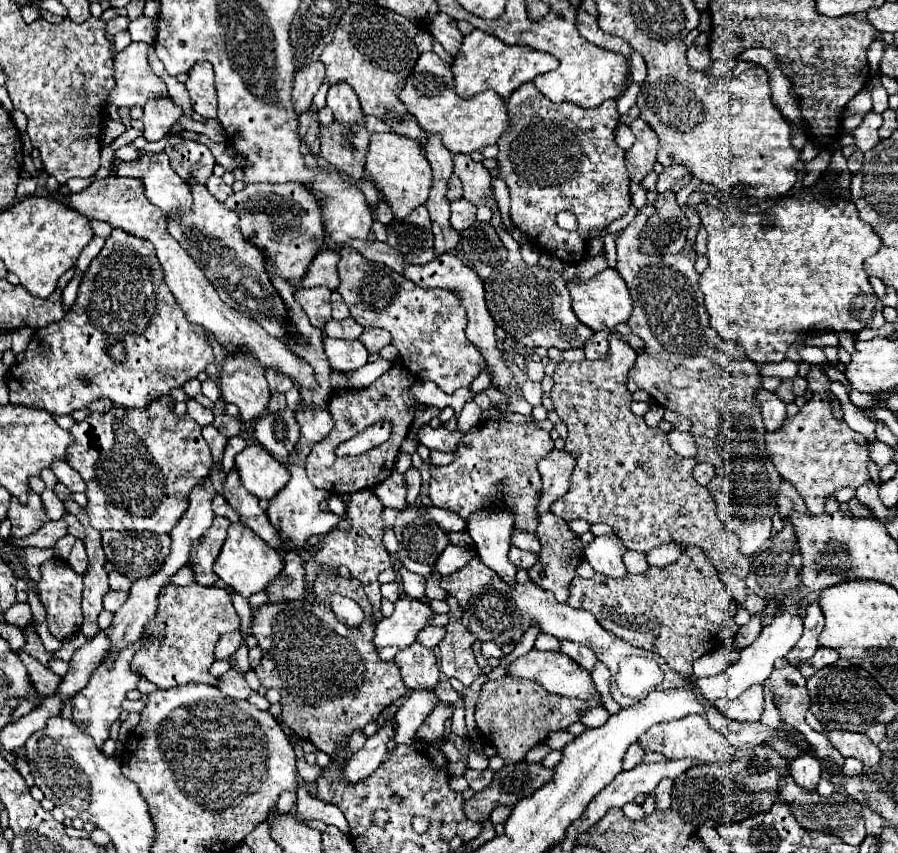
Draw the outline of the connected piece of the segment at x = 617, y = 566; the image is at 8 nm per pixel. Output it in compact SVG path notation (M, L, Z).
M615 533L595 537L591 543L585 545L585 561L601 575L609 577L623 577L627 575L621 555L625 553L623 543L617 539Z

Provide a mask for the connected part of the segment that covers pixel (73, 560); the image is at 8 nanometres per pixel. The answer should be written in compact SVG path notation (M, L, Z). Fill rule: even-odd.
M79 539L75 541L67 563L73 567L75 573L79 573L79 575L85 575L87 573L87 553L83 551L83 541L79 541Z

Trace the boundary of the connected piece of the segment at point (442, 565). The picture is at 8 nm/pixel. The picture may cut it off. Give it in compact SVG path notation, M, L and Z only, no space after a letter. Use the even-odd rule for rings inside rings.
M449 543L447 549L441 553L441 557L435 561L435 569L441 575L451 575L451 573L459 571L473 557L475 557L473 549L465 549L465 547L457 547L457 545Z

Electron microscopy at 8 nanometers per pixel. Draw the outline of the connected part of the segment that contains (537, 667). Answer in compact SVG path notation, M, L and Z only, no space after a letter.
M531 649L529 653L521 655L519 659L515 659L509 669L507 675L515 675L515 677L525 677L525 679L535 679L543 685L545 691L555 693L555 695L563 695L563 697L577 697L577 699L597 699L603 705L603 697L597 691L591 673L583 671L583 667L579 667L579 663L575 663L569 655L563 655L561 651L537 651Z

